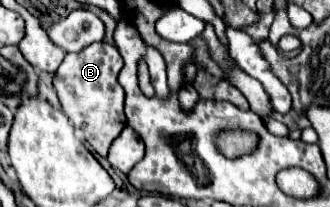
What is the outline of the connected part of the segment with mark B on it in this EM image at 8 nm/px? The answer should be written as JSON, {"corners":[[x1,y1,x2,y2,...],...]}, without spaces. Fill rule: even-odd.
{"corners":[[92,43,80,53,66,53,54,75,54,89,58,93,62,111,70,121,82,131,84,141,92,147,94,153,108,157,112,141,126,127,124,117,124,91,120,89,116,77,122,69,122,57,114,45]]}

